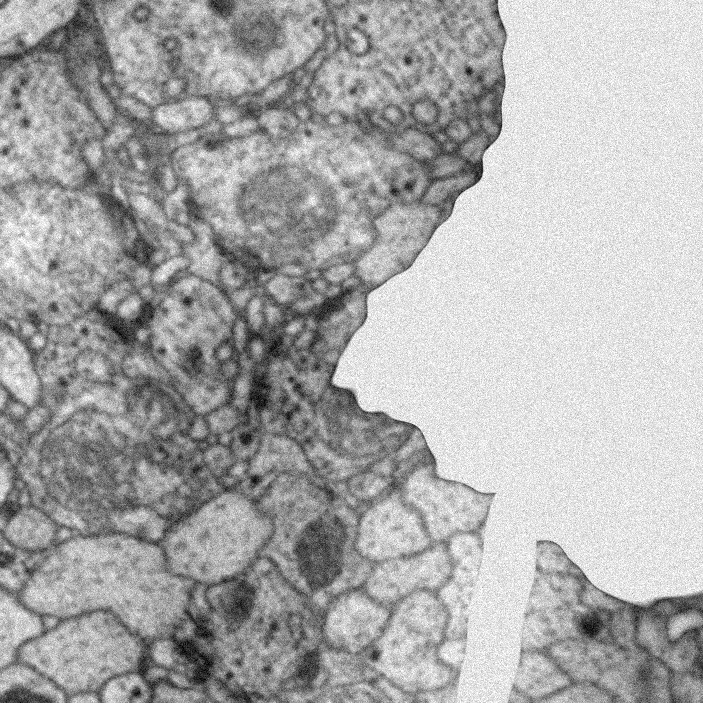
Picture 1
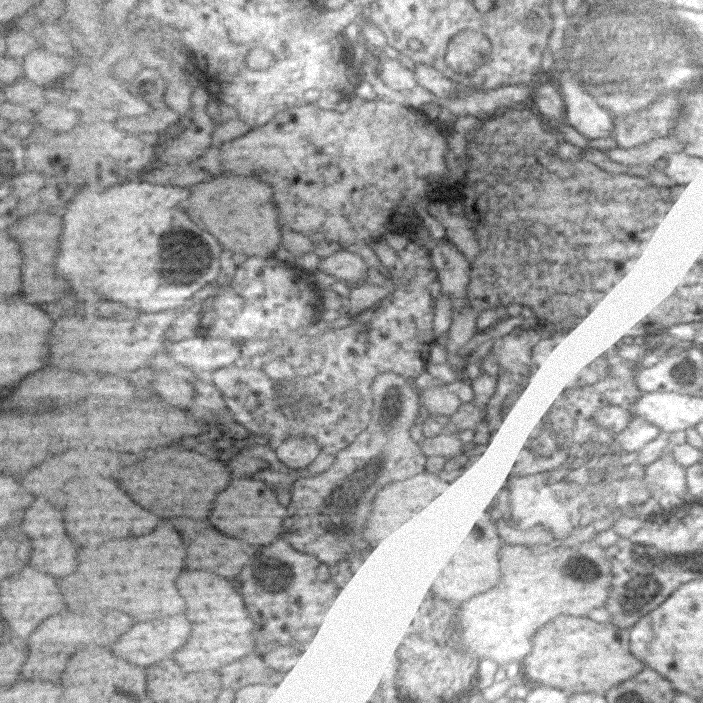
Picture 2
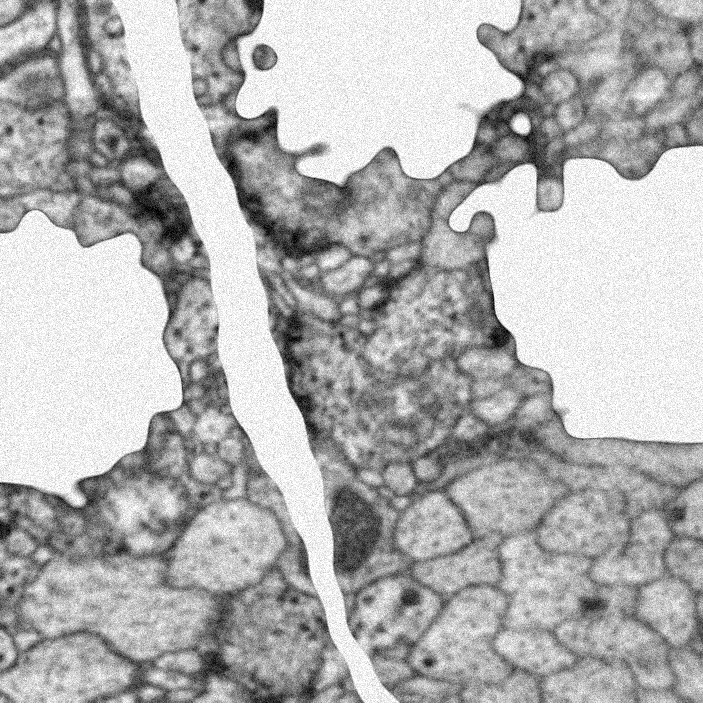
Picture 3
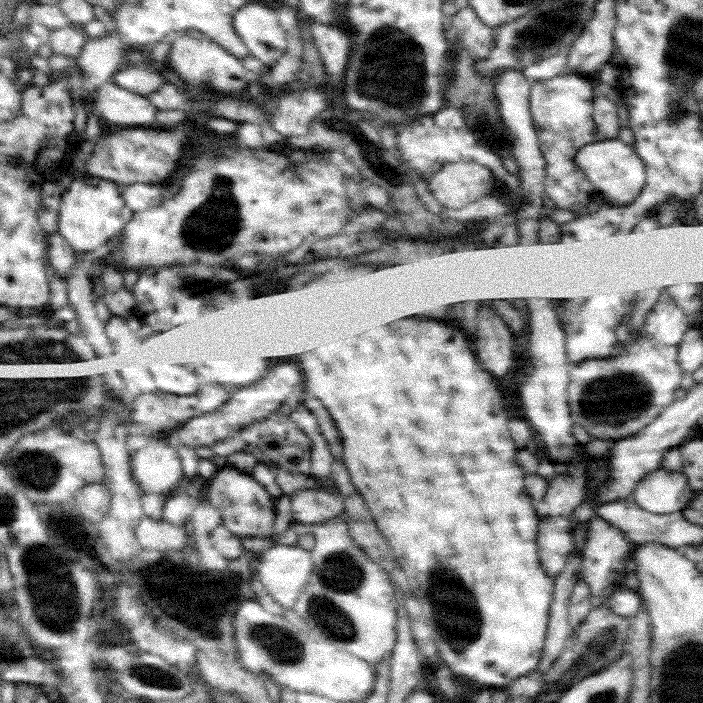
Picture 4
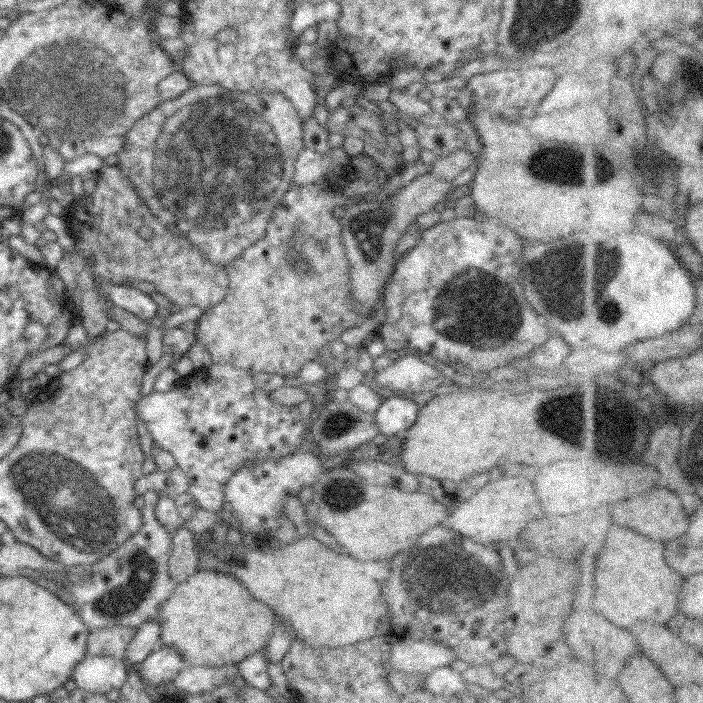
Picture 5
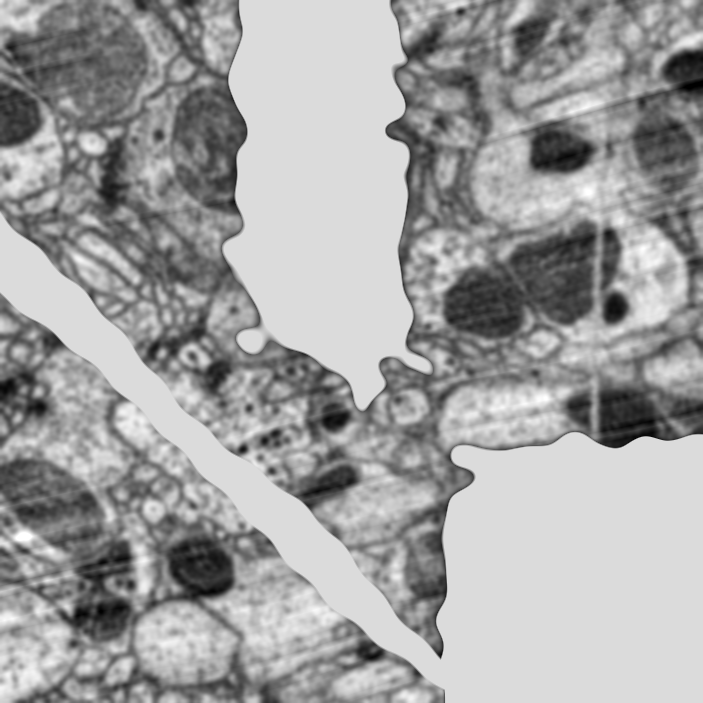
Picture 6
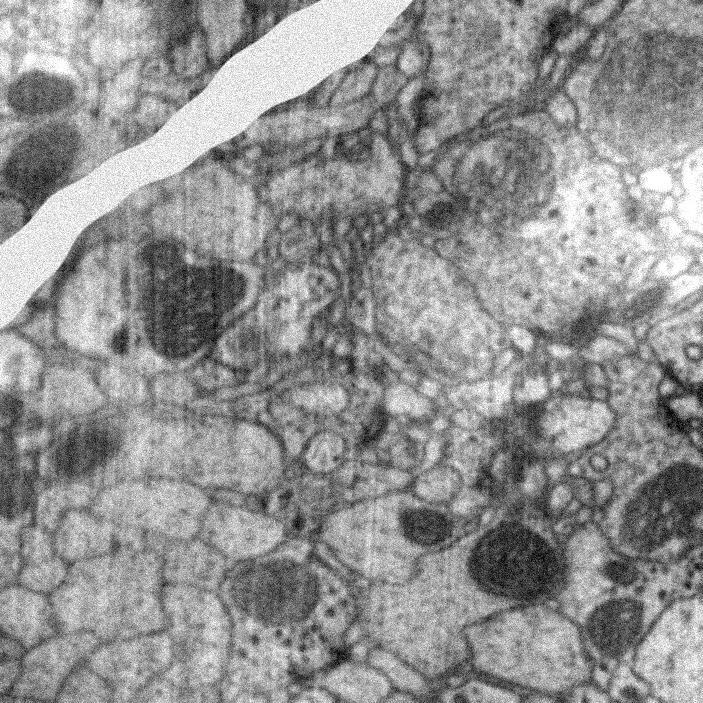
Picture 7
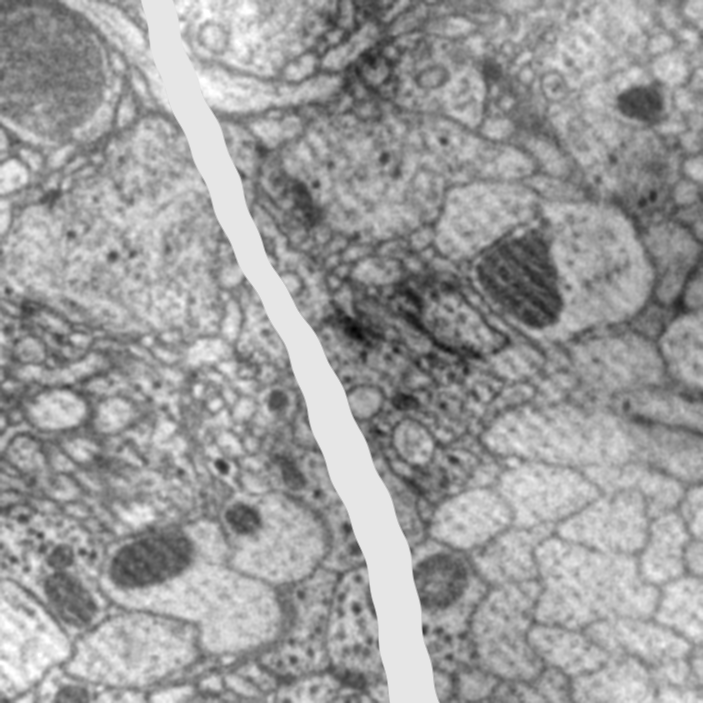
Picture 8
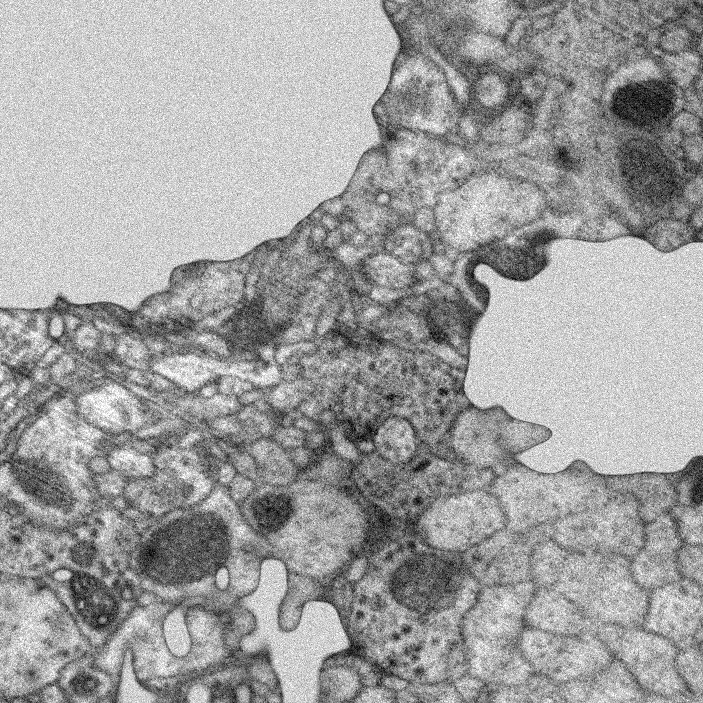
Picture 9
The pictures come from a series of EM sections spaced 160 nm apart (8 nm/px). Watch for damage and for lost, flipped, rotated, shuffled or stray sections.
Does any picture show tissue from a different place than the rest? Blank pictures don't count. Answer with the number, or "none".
4

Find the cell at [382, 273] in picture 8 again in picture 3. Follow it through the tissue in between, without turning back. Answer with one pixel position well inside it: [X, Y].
[345, 281]

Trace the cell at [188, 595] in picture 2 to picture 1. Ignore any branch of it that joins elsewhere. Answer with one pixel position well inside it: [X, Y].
[407, 653]

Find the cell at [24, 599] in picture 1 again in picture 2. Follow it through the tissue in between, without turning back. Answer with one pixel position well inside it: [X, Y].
[534, 586]

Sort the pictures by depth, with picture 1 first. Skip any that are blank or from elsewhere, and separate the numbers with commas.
1, 3, 2, 8, 9, 7, 6, 5

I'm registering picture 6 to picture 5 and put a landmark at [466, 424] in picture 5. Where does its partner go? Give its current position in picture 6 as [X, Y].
[479, 409]

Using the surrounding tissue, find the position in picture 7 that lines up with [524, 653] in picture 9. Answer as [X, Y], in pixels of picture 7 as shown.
[185, 661]

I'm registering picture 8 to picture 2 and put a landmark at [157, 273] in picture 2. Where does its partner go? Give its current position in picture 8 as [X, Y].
[534, 289]

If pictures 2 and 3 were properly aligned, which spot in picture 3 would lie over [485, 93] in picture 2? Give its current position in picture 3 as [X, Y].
[225, 98]

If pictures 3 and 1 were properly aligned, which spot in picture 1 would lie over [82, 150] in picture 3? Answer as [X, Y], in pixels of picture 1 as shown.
[83, 135]

